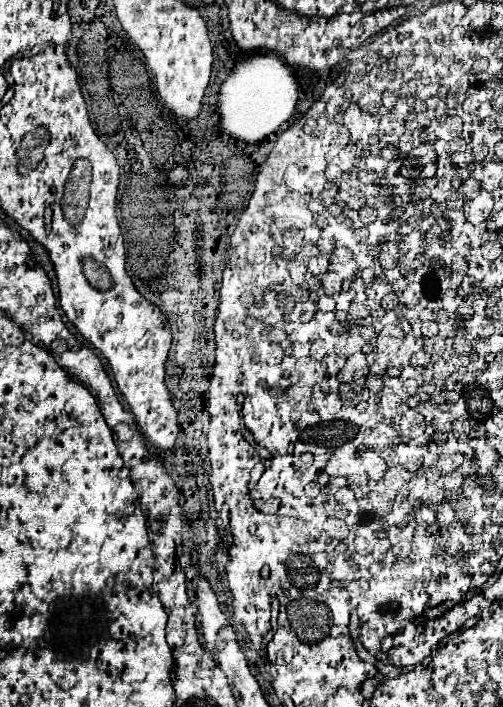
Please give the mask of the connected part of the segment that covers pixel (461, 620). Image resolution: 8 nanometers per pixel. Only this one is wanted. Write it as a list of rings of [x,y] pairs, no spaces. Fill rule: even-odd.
[[[464,603],[457,604],[438,619],[440,619],[440,627],[444,627],[442,623],[452,623],[452,627],[454,627],[454,631],[446,629],[446,631],[450,631],[450,633],[446,633],[446,637],[459,630],[468,619]],[[442,619],[448,619],[448,621],[442,621]]]

